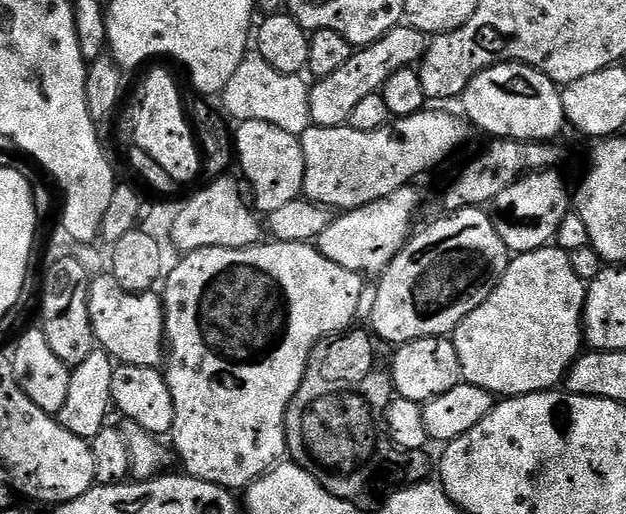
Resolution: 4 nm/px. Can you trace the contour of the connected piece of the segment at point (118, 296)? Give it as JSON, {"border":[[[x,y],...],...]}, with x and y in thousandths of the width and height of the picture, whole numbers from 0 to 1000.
{"border":[[[153,533],[142,562],[142,617],[152,665],[173,683],[185,708],[254,714],[264,698],[260,584],[246,564],[196,566],[182,535]]]}

